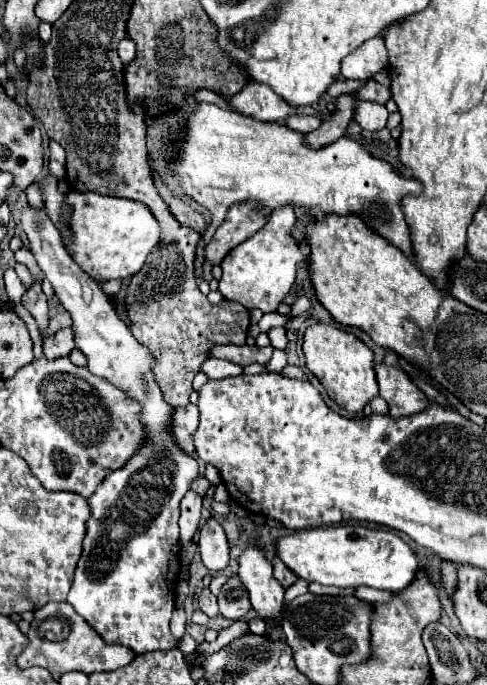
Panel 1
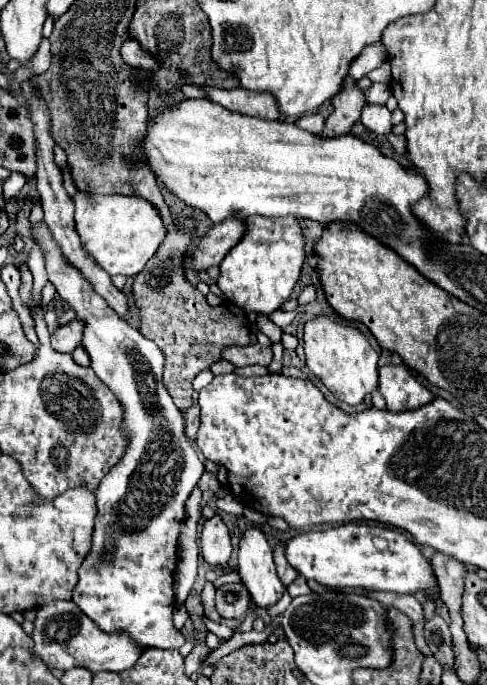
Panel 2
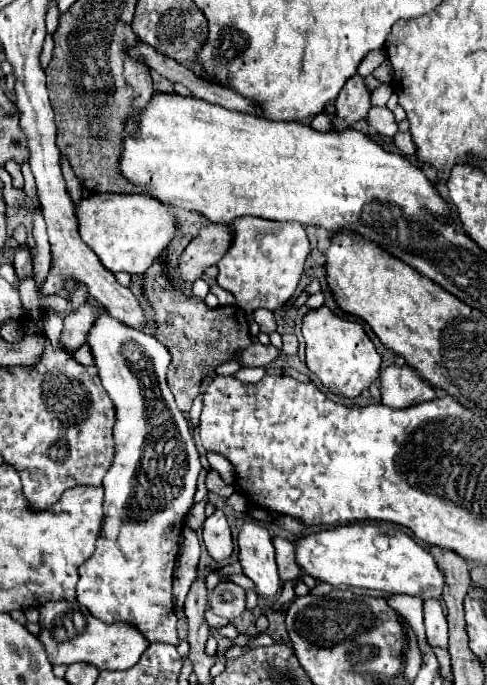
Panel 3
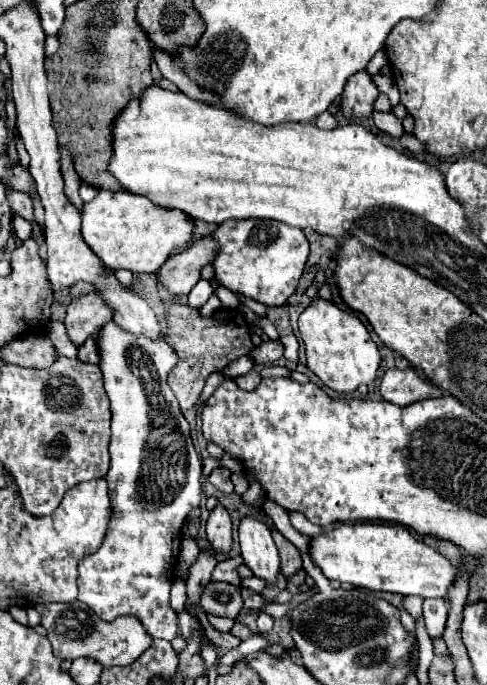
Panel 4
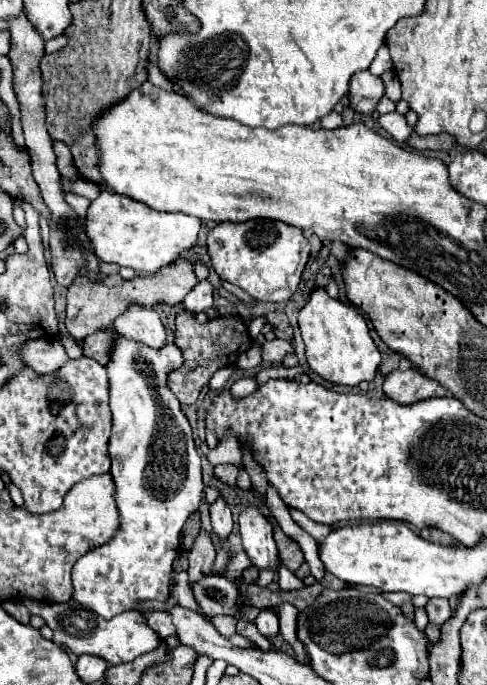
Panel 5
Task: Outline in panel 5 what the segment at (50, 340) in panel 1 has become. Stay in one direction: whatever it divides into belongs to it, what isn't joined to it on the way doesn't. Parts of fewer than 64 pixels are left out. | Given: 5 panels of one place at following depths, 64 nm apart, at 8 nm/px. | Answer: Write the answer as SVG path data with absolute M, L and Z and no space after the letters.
M78 220L60 221L60 232L64 240L75 239L77 244L85 253L88 275L77 277L68 286L68 308L66 308L66 328L74 336L76 342L82 342L88 334L100 330L100 328L112 328L116 316L126 312L130 306L148 306L154 308L156 304L180 304L184 296L198 284L198 278L192 270L192 262L188 260L176 260L174 264L162 268L154 276L136 276L132 282L120 278L120 274L112 274L100 280L100 270L98 268L99 259L94 254L92 246L88 244L88 237L84 226Z

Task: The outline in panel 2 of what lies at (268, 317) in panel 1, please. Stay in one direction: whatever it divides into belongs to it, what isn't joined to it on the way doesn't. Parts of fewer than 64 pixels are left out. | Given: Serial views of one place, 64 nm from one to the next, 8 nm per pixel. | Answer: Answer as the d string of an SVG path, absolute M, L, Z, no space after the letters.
M302 305L298 307L295 311L283 312L281 309L276 310L272 314L269 314L269 318L279 327L284 328L288 324L292 323L295 312L305 311L307 305Z

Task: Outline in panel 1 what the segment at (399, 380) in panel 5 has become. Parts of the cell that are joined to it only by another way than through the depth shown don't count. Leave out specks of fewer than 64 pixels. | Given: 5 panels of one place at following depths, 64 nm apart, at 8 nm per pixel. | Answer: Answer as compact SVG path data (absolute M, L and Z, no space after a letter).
M376 364L376 380L380 386L380 396L388 402L390 416L410 416L424 410L430 400L428 396L410 380L410 376L402 368Z

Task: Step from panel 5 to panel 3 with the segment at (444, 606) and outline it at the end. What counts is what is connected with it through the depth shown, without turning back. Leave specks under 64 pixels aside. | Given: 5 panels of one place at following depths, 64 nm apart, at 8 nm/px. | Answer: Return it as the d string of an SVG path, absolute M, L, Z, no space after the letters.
M426 600L424 602L424 624L426 624L426 638L428 644L434 646L448 646L448 624L442 610L440 600Z

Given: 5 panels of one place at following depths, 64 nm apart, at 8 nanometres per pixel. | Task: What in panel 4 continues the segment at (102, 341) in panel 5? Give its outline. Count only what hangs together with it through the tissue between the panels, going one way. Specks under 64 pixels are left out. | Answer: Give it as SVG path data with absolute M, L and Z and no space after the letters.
M88 338L78 352L78 358L84 362L94 362L100 364L100 352L96 352L96 338Z

